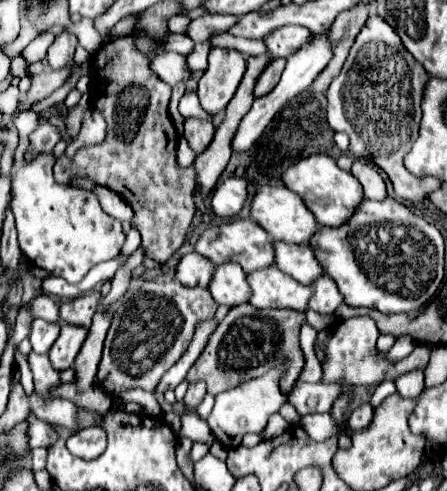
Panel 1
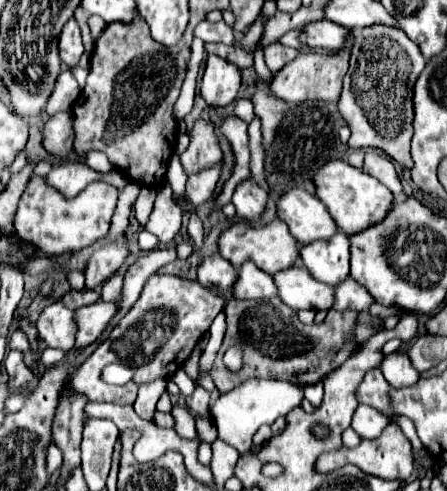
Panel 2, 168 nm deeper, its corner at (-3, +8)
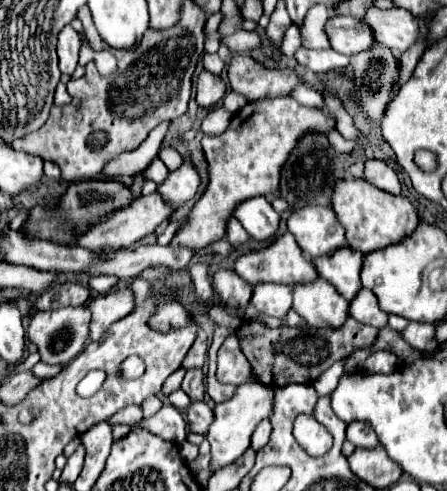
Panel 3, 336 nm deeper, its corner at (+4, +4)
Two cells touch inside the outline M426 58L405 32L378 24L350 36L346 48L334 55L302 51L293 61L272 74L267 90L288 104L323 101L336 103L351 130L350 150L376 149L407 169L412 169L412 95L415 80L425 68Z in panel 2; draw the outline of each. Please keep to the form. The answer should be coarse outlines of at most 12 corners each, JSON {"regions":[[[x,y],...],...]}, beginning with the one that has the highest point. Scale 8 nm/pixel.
{"regions":[[[398,26],[356,31],[340,115],[348,148],[411,170],[427,59]],[[354,35],[334,55],[298,53],[268,92],[288,104],[339,102]]]}

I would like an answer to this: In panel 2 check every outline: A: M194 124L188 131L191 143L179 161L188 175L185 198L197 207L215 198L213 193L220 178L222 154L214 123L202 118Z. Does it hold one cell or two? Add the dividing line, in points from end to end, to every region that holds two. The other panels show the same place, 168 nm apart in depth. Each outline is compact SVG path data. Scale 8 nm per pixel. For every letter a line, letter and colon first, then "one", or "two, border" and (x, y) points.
A: two, border (220, 163), (204, 170), (188, 176)

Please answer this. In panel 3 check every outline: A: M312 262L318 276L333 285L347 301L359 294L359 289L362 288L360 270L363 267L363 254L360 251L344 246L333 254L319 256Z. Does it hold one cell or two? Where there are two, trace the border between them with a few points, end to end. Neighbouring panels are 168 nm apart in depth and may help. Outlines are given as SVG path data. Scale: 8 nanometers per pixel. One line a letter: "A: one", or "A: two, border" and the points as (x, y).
A: one

